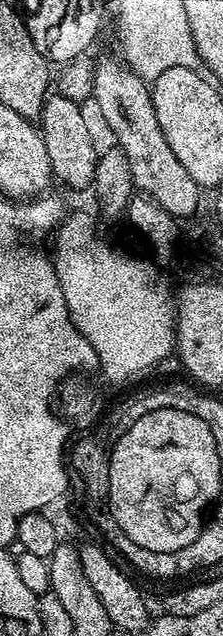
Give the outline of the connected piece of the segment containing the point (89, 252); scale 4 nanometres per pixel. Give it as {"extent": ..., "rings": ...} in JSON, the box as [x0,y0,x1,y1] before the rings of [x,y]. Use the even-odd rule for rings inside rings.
{"extent":[53,211,176,379],"rings":[[[83,211],[68,214],[54,232],[55,251],[53,262],[61,293],[65,293],[71,319],[79,326],[79,331],[93,345],[98,366],[111,379],[127,379],[154,363],[159,363],[167,354],[172,354],[175,345],[176,304],[173,291],[167,288],[158,266],[150,258],[138,259],[135,255],[126,255],[118,251],[111,243],[99,236],[95,223]],[[95,315],[103,315],[103,327],[95,320]]]}

